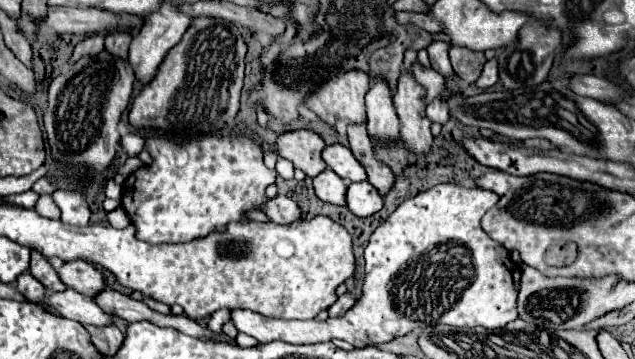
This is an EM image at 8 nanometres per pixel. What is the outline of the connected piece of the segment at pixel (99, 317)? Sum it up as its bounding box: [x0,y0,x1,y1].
[46,288,114,326]

